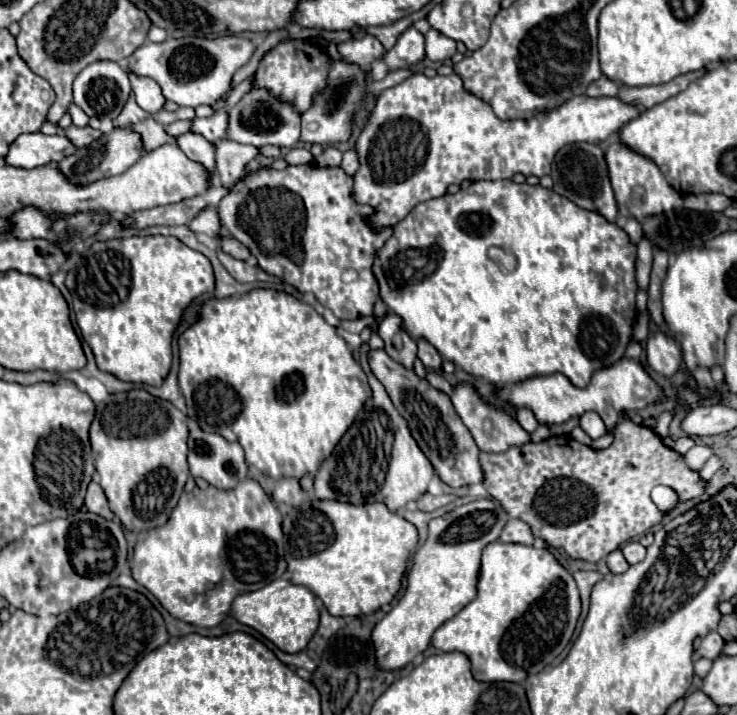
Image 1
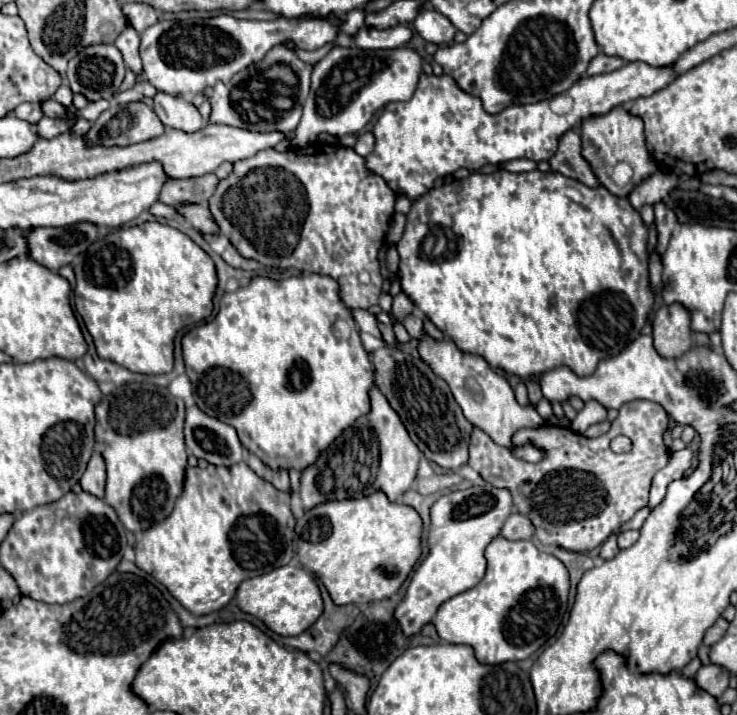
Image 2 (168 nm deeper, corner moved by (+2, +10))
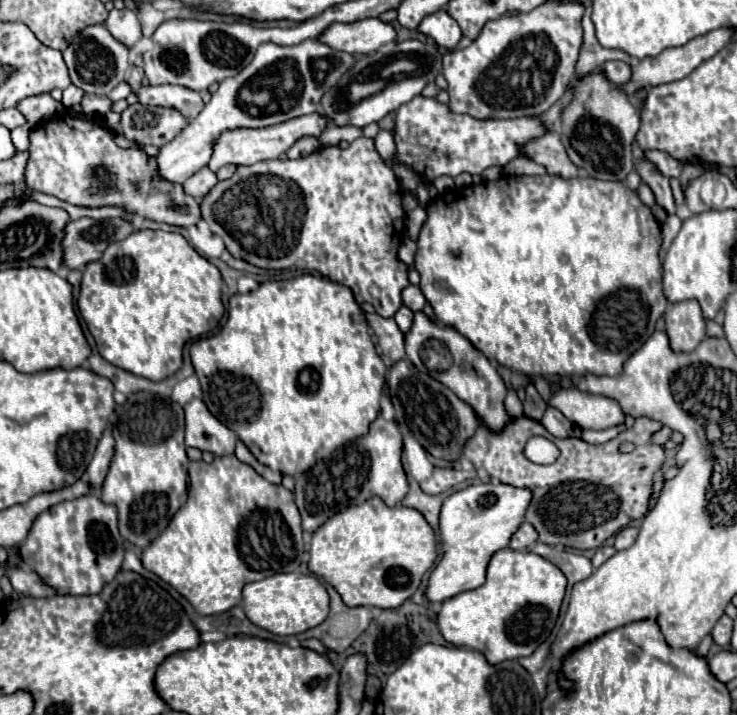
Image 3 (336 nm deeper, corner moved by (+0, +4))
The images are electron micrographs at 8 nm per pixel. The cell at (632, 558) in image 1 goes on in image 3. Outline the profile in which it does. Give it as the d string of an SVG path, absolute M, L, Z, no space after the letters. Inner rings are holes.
M625 527L625 529L621 529L617 533L617 537L615 537L615 549L619 551L619 549L631 547L631 543L637 539L637 533L639 533L637 527Z

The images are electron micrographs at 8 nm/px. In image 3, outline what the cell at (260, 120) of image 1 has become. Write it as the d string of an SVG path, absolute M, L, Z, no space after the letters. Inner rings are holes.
M307 39L293 47L263 43L255 53L255 59L243 67L239 75L223 79L205 109L191 119L191 123L171 143L161 147L157 153L159 175L167 181L183 183L209 163L213 145L223 131L267 127L317 111L321 97L333 89L341 77L355 67L355 63L357 55L331 49L317 39Z

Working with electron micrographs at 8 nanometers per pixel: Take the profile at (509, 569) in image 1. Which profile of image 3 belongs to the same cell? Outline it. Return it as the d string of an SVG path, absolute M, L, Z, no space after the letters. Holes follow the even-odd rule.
M509 547L497 551L487 567L487 581L477 587L475 591L463 591L451 599L447 599L439 611L437 625L445 641L457 645L481 651L489 663L501 663L507 659L517 659L531 655L539 643L543 643L559 615L559 607L565 595L567 581L563 579L563 573L553 563L547 563L543 557L527 551L513 551Z

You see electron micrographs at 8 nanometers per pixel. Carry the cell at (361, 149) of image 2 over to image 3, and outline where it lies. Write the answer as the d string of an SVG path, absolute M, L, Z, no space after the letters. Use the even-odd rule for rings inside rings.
M379 131L379 135L375 137L375 147L385 161L389 161L391 157L397 155L397 147L395 147L395 139L393 139L391 131Z

